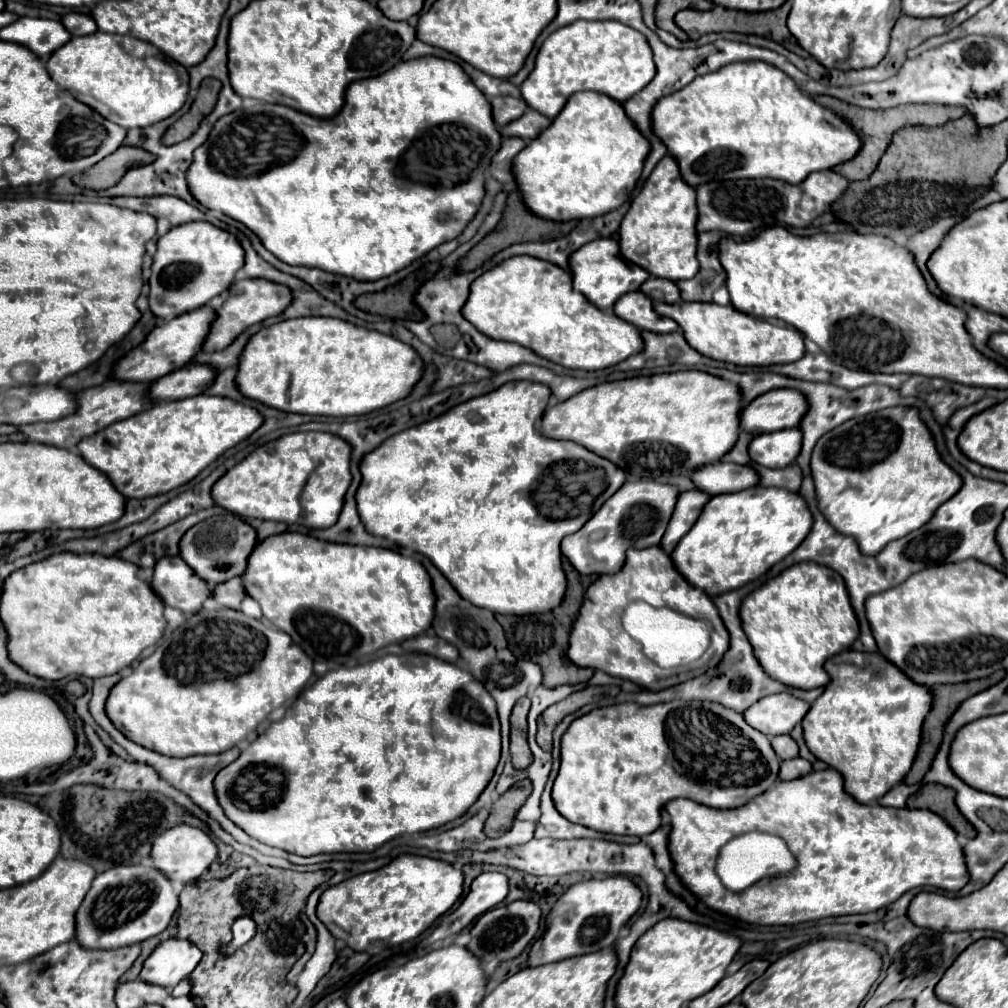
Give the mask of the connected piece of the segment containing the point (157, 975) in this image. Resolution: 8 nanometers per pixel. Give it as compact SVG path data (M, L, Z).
M167 938L145 960L139 978L149 984L173 988L201 962L203 952L189 940Z

